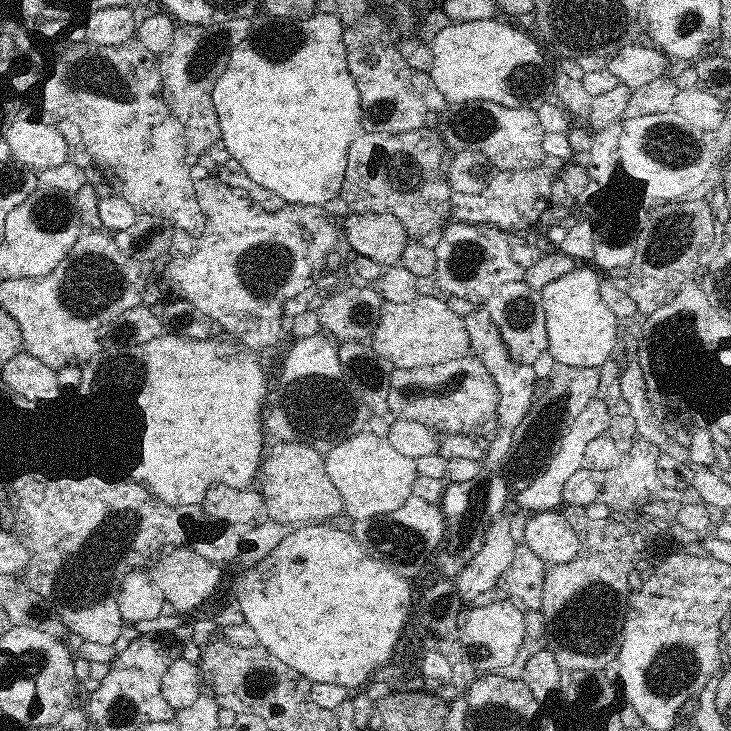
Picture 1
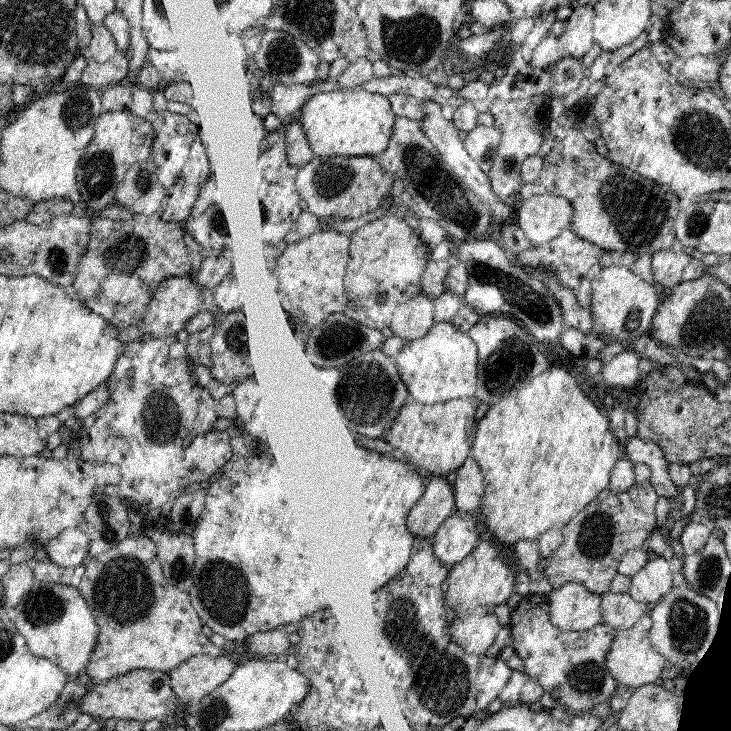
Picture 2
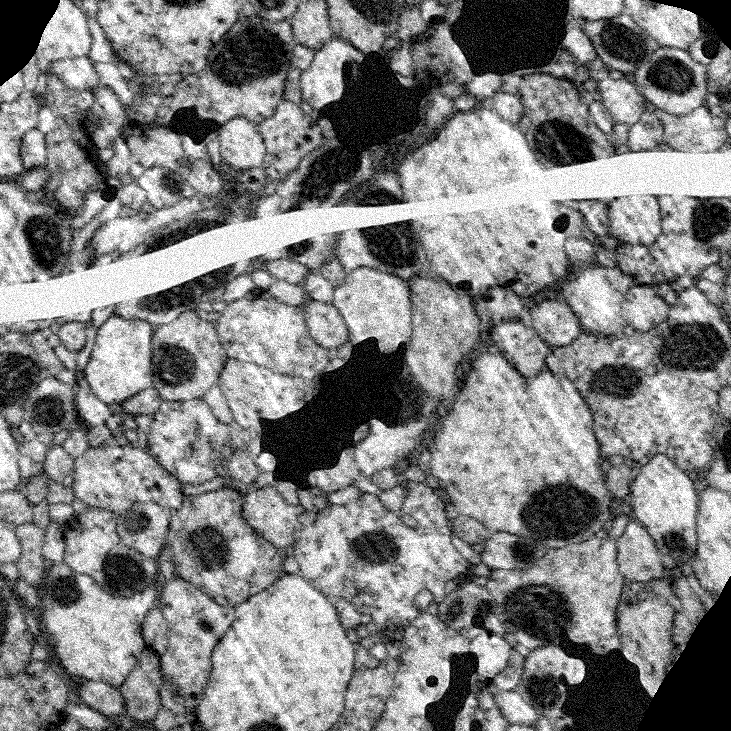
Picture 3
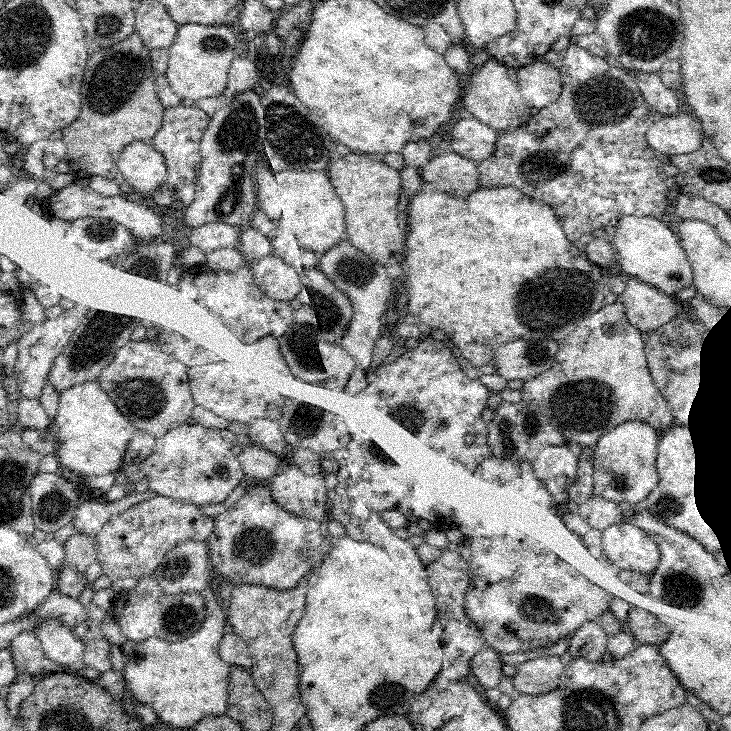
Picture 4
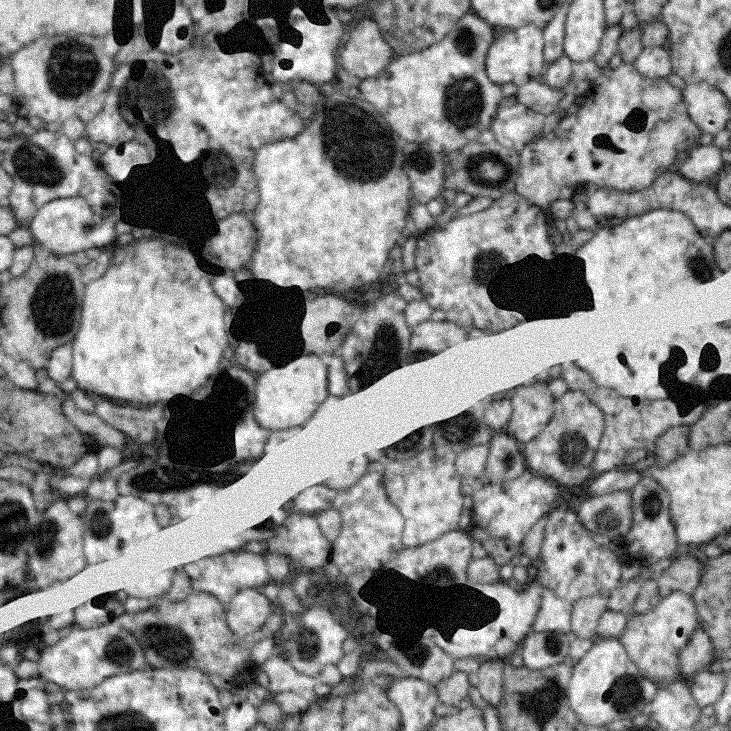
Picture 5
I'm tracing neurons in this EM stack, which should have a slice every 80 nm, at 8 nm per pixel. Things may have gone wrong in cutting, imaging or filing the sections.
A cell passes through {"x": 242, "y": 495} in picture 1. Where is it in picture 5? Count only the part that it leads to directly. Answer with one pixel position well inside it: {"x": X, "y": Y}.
{"x": 233, "y": 240}

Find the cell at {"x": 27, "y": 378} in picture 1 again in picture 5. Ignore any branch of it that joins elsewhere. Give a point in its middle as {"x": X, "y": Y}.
{"x": 365, "y": 53}

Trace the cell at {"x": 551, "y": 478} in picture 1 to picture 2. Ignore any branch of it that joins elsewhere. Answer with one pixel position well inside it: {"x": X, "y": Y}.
{"x": 443, "y": 134}

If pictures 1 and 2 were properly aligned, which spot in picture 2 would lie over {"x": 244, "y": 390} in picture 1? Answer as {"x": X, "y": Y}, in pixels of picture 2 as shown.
{"x": 267, "y": 477}

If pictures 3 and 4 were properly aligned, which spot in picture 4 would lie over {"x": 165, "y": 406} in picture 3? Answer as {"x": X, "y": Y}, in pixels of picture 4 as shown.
{"x": 153, "y": 442}

